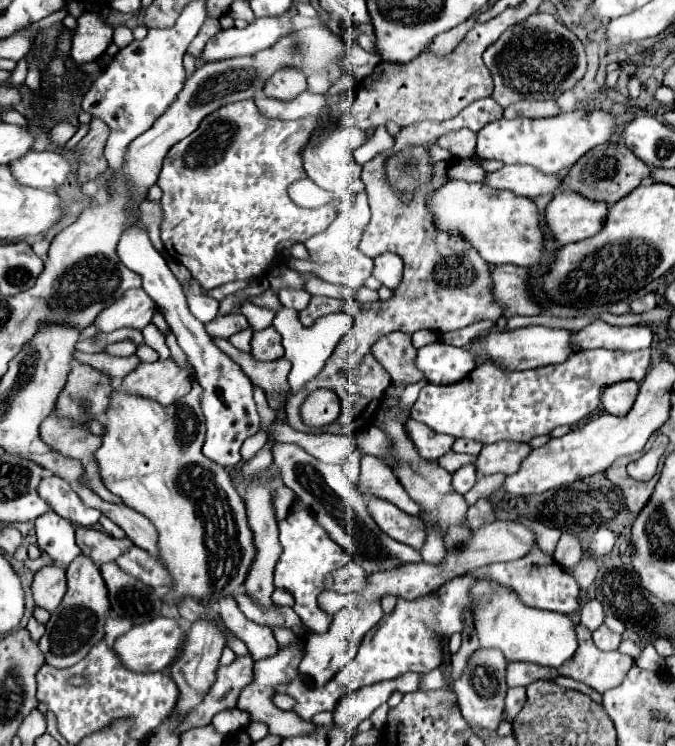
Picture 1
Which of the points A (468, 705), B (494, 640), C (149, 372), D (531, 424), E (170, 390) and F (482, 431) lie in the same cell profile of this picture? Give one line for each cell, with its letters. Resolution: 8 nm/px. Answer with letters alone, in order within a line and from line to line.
A
B
C E
D F

